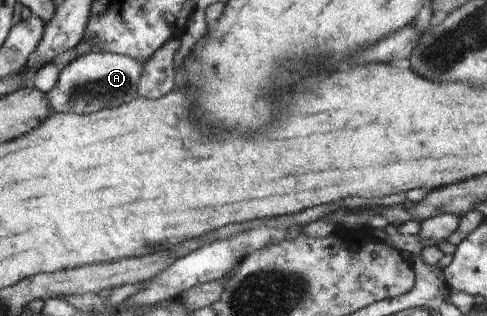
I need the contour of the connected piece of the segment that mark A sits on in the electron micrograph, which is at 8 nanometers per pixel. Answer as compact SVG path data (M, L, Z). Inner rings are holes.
M95 52L78 56L60 70L55 88L47 93L51 112L86 115L102 108L113 108L131 102L137 95L137 84L143 72L144 62L127 55L110 52Z

